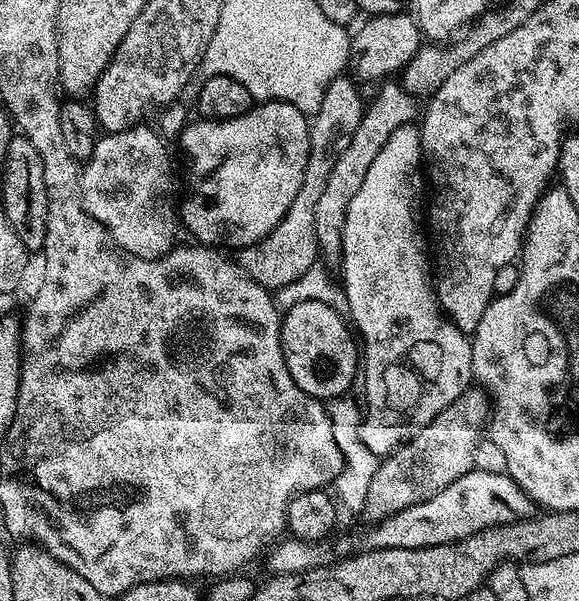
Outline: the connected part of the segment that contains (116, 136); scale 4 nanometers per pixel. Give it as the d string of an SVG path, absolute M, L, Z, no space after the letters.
M134 126L122 132L110 132L98 139L91 158L84 161L81 169L81 200L86 212L106 228L120 248L139 258L154 260L175 247L176 240L173 239L177 236L177 228L179 232L179 208L175 200L173 204L173 164L165 149L166 141L156 131L153 133L145 127Z

